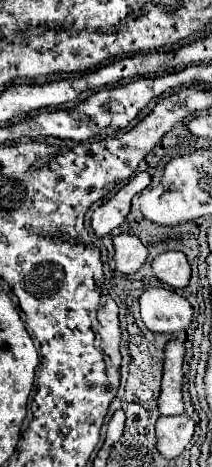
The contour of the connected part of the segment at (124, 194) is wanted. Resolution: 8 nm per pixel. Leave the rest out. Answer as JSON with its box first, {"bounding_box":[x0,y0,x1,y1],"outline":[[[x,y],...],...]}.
{"bounding_box":[91,171,151,237],"outline":[[[147,171],[137,173],[115,197],[111,197],[107,203],[99,205],[93,213],[91,213],[91,227],[95,231],[97,237],[105,237],[109,235],[115,227],[119,227],[129,209],[131,209],[131,199],[137,191],[143,191],[147,185],[151,183],[151,175]]]}

